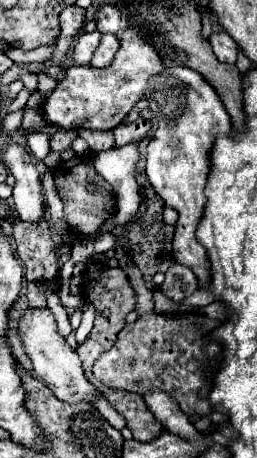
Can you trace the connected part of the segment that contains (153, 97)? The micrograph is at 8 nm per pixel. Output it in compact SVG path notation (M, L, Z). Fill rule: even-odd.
M173 66L163 72L151 76L147 80L145 98L149 102L151 112L157 116L159 128L155 136L147 144L147 178L153 184L155 192L163 198L163 202L179 212L179 220L175 224L173 252L175 260L189 266L195 276L199 276L199 284L209 282L209 260L205 260L205 250L197 244L195 230L197 220L201 218L201 208L205 206L205 176L209 172L209 148L213 146L213 138L221 134L231 134L231 118L213 90L213 86L197 74L193 68ZM177 82L183 86L179 88Z

